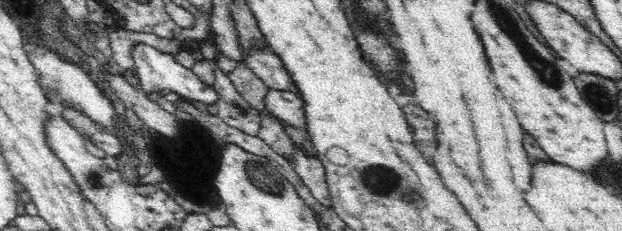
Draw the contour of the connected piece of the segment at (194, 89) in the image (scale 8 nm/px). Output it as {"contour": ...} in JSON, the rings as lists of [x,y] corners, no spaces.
{"contour":[[[139,43],[131,48],[131,55],[135,61],[136,71],[140,77],[141,86],[145,97],[152,94],[165,95],[165,93],[177,93],[186,101],[199,102],[207,107],[217,107],[221,100],[217,90],[209,84],[205,84],[193,70],[189,70],[177,63],[174,56],[163,53],[147,44]]]}

